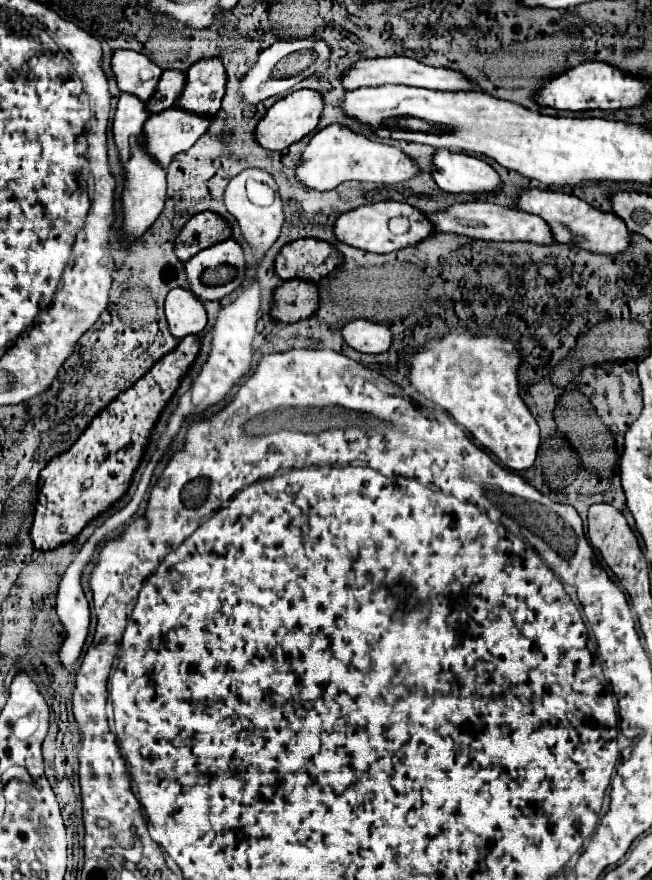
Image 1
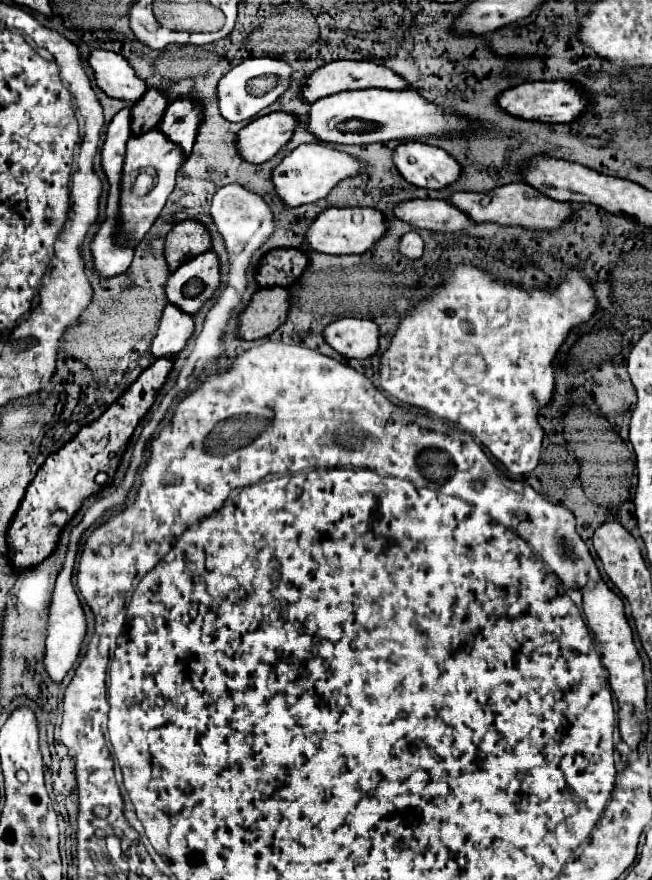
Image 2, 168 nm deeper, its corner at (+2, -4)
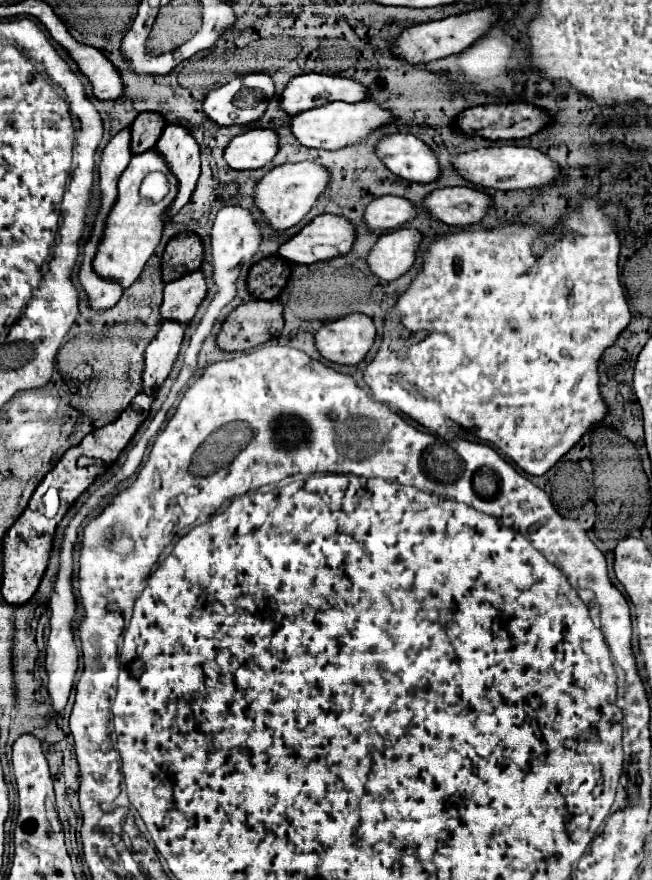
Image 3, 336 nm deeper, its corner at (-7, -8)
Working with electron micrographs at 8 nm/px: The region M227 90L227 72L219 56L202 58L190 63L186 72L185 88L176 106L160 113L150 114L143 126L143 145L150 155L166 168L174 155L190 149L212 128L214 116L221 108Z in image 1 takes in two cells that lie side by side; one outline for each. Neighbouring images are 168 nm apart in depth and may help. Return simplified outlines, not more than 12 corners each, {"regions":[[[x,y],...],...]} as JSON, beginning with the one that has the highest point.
{"regions":[[[219,56],[190,63],[176,107],[219,111],[227,72]],[[150,114],[143,145],[166,168],[212,128],[214,114]]]}

